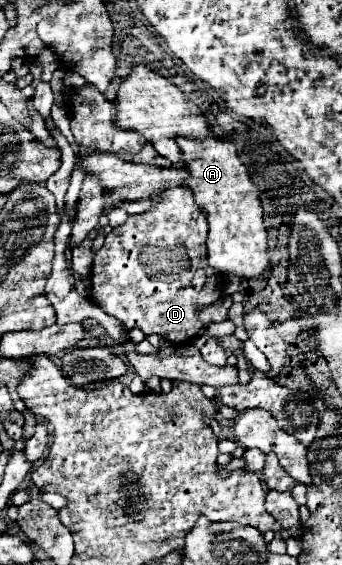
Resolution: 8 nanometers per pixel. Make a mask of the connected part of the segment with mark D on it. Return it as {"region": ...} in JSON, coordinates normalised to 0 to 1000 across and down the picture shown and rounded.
{"region":[[[485,326],[474,333],[474,358],[462,358],[462,365],[444,365],[415,379],[380,382],[357,400],[333,404],[310,418],[304,435],[275,450],[263,513],[269,535],[292,542],[310,556],[345,563],[368,577],[368,584],[409,581],[421,591],[485,595],[497,609],[550,609],[591,581],[591,570],[573,563],[573,545],[608,542],[655,524],[655,499],[626,478],[614,478],[614,485],[602,488],[602,503],[591,513],[567,513],[556,506],[561,485],[579,474],[614,474],[602,467],[602,418],[608,396],[591,372],[567,358],[561,336],[550,329]]]}

